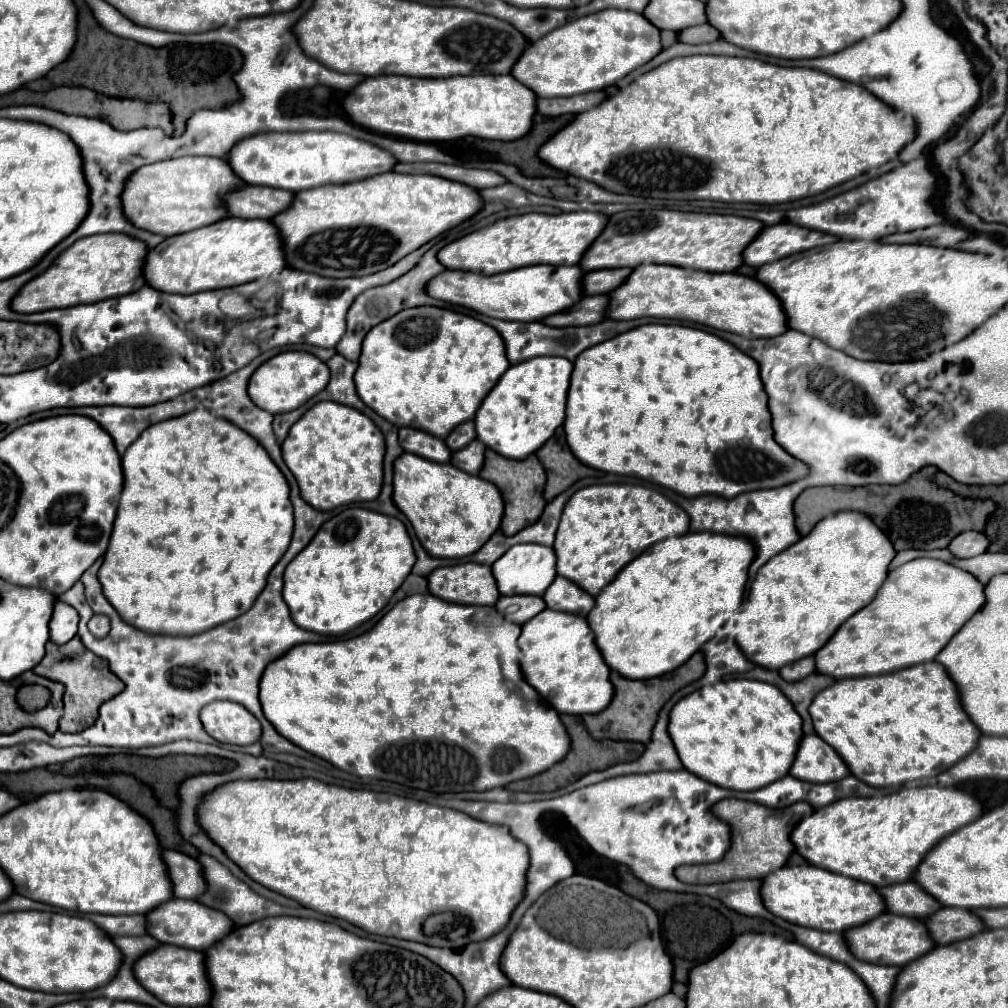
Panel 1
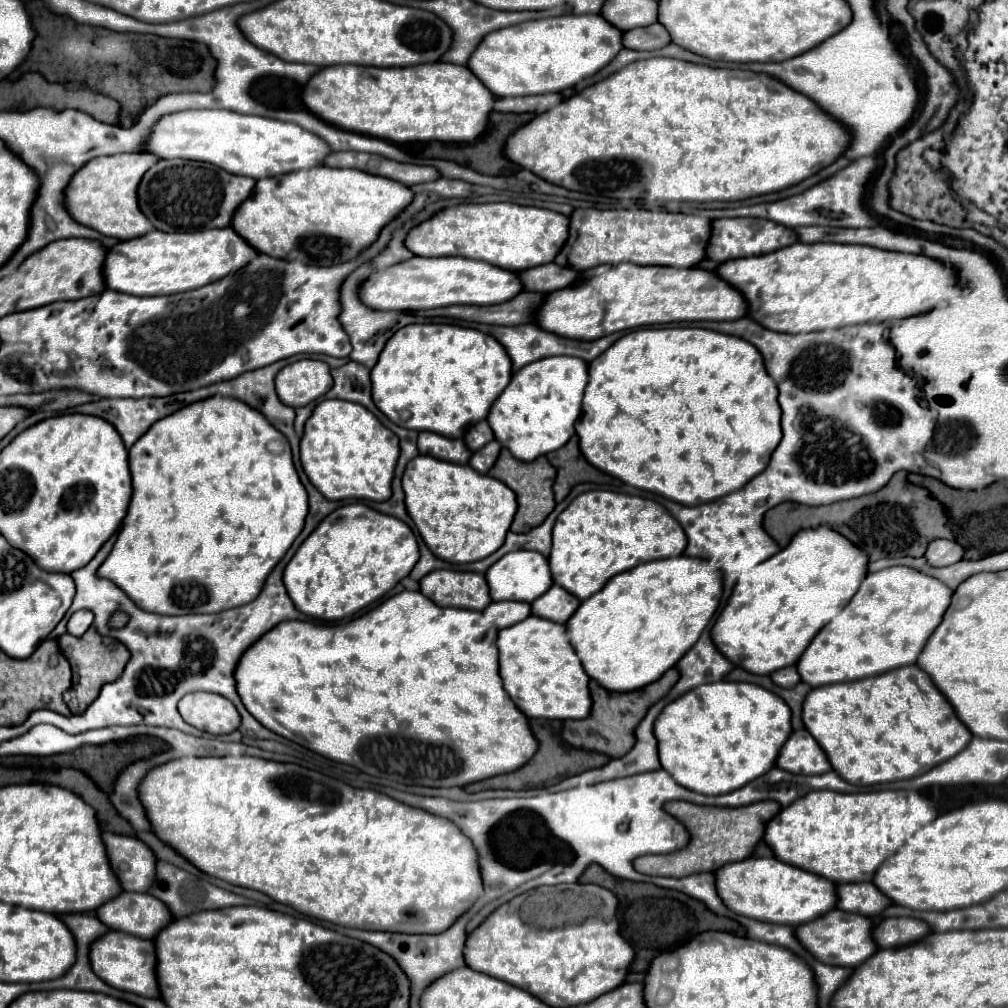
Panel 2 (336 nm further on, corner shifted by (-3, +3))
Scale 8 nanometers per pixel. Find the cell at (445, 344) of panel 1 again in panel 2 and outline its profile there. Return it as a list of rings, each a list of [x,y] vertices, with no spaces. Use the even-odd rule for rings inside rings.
[[[410,324],[400,328],[382,350],[378,364],[372,368],[372,398],[394,424],[416,430],[436,432],[448,438],[462,438],[470,426],[484,420],[492,402],[502,394],[512,378],[512,360],[500,342],[472,328],[452,324]]]

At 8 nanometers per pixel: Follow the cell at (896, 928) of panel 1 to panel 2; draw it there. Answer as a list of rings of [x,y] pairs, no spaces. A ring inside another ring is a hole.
[[[834,908],[832,912],[812,922],[796,926],[794,934],[796,934],[796,940],[800,940],[800,944],[804,944],[804,948],[808,948],[808,952],[816,956],[816,960],[832,966],[856,968],[860,966],[860,962],[864,962],[864,958],[868,958],[868,954],[876,952],[876,944],[872,942],[872,936],[868,934],[868,930],[872,930],[872,922],[868,918],[858,914],[844,914],[844,910]]]

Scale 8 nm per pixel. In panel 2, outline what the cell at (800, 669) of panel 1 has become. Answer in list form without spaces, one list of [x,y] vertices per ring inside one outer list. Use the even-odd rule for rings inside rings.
[[[788,666],[784,670],[776,670],[772,676],[772,682],[782,686],[782,688],[792,688],[800,682],[800,674],[796,674],[796,668],[794,666]]]

